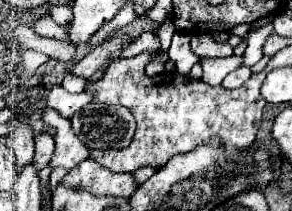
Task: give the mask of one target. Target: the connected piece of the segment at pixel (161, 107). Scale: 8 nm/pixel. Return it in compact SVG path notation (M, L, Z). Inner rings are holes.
M145 51L134 56L134 58L118 60L112 66L108 66L106 72L102 74L102 78L98 78L96 82L86 80L84 90L92 92L92 102L102 102L102 104L122 102L122 106L128 108L132 112L134 120L136 120L136 134L134 134L130 146L118 148L118 150L116 148L92 150L90 158L94 162L98 162L100 166L104 166L112 172L134 172L134 170L144 168L144 166L152 166L152 168L162 166L174 154L186 154L200 144L212 142L214 138L220 138L222 146L226 150L246 150L254 142L256 132L258 132L260 122L262 122L262 110L264 110L264 104L266 104L264 96L260 94L260 86L262 86L266 74L268 74L266 68L258 74L252 74L252 78L246 82L246 86L236 88L236 90L226 90L222 86L208 86L202 80L194 80L190 76L180 76L180 74L174 74L174 72L162 72L162 74L150 78L150 76L146 76L145 67L147 61L150 61L154 54L155 51Z

